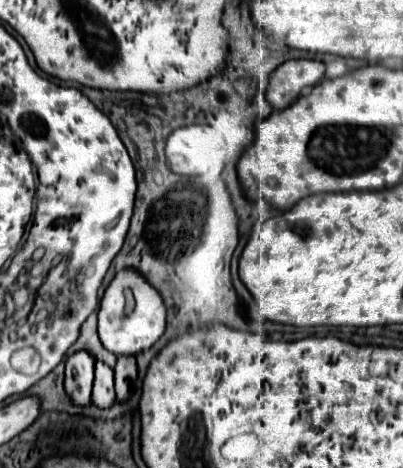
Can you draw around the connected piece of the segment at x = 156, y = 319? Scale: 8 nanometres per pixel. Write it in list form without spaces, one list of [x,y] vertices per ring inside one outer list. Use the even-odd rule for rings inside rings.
[[[134,270],[118,272],[116,278],[106,288],[98,312],[98,336],[104,348],[116,356],[138,356],[140,352],[152,348],[160,340],[164,328],[166,328],[166,308],[162,304],[160,294],[152,290],[152,286],[148,286],[148,282],[144,282],[144,278],[140,278],[140,274],[136,274]],[[126,292],[134,294],[136,308],[130,316],[124,318],[122,312],[126,304]]]

